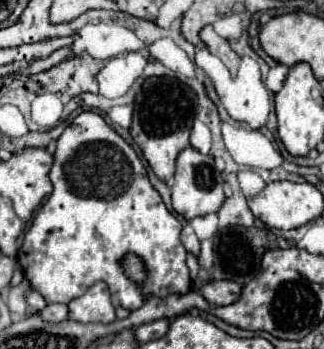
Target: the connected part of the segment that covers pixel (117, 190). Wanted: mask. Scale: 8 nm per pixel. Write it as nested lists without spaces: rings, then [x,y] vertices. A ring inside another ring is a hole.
[[[82,111],[64,129],[54,153],[50,181],[54,185],[54,191],[36,213],[18,253],[18,261],[24,269],[26,279],[38,293],[46,297],[48,303],[68,303],[70,299],[86,293],[86,289],[92,287],[96,281],[108,283],[114,303],[130,311],[142,305],[144,295],[168,297],[172,293],[190,291],[192,279],[186,267],[188,253],[180,241],[182,223],[166,209],[160,193],[150,183],[146,167],[142,165],[136,151],[104,121],[102,115],[94,111]],[[126,253],[136,253],[146,263],[148,281],[142,287],[132,283],[122,273],[120,261]]]

